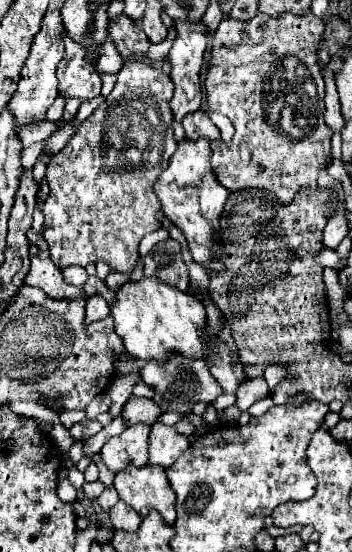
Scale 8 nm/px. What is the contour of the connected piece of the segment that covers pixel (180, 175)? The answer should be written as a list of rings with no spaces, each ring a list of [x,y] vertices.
[[[187,137],[181,139],[167,169],[157,177],[153,191],[161,201],[163,213],[171,219],[175,227],[183,231],[193,259],[199,265],[203,265],[207,271],[221,271],[221,261],[213,263],[211,247],[213,247],[213,227],[221,219],[221,211],[229,197],[229,191],[217,181],[211,169],[209,139],[197,139],[197,141],[191,141]]]

